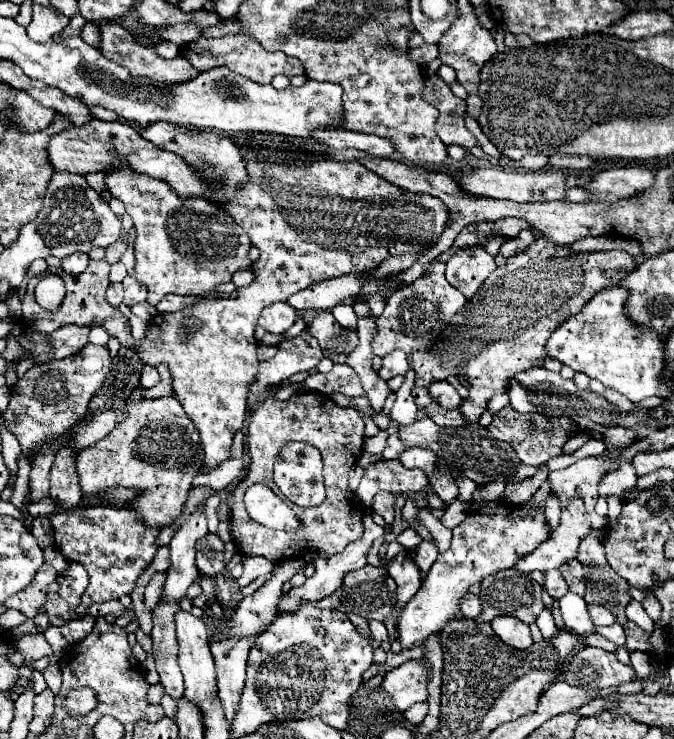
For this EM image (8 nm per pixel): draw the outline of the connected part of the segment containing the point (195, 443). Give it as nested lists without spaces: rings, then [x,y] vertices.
[[[172,395],[128,405],[126,417],[120,423],[116,423],[116,429],[112,429],[112,433],[108,433],[104,441],[98,441],[96,445],[90,445],[88,449],[84,449],[84,453],[78,453],[78,459],[76,459],[80,487],[84,495],[92,495],[94,503],[98,503],[98,499],[102,497],[102,491],[110,487],[134,487],[142,491],[142,497],[136,499],[130,507],[140,509],[146,523],[152,527],[166,527],[168,523],[172,523],[172,515],[182,511],[186,495],[192,489],[190,479],[200,471],[202,463],[204,463],[204,457],[202,457],[198,431],[194,423],[188,419],[188,415],[184,413],[180,401],[176,401],[176,397]]]

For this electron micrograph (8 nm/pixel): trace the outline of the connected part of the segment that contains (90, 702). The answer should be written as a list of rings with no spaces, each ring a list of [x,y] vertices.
[[[70,689],[64,695],[64,709],[70,717],[88,715],[92,709],[96,709],[98,697],[92,689]]]

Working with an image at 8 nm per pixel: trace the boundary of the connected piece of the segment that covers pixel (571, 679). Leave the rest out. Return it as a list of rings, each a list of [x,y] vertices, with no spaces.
[[[598,647],[580,649],[562,673],[562,681],[582,689],[604,689],[620,683],[630,683],[634,669],[622,665],[614,653]]]

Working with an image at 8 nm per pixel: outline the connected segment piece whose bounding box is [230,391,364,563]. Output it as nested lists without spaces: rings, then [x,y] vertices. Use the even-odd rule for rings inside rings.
[[[306,393],[300,397],[290,397],[288,401],[276,401],[274,397],[266,397],[252,413],[246,445],[250,453],[250,465],[246,477],[234,487],[230,499],[230,533],[232,541],[240,549],[242,555],[248,557],[266,557],[272,563],[282,563],[286,559],[302,557],[308,549],[322,551],[326,555],[342,553],[344,547],[362,535],[362,517],[364,507],[360,507],[360,499],[348,489],[348,471],[358,461],[364,445],[364,421],[354,409],[342,409],[332,399],[320,393]],[[290,441],[306,441],[320,449],[323,461],[323,479],[326,499],[316,509],[302,509],[298,505],[290,505],[294,515],[300,519],[302,529],[298,533],[286,533],[262,527],[244,509],[244,491],[254,483],[268,485],[278,497],[284,497],[272,479],[274,457],[280,449]]]

